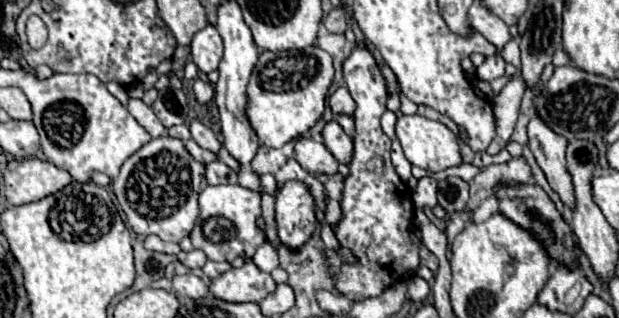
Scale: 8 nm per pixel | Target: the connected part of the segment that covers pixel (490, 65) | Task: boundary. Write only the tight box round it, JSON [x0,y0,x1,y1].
[478,54,506,80]

